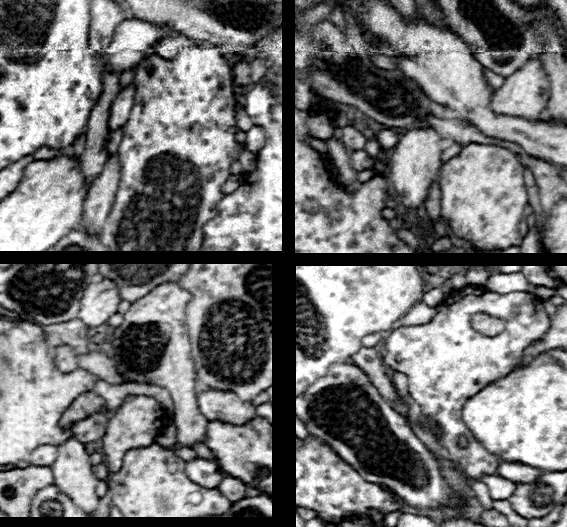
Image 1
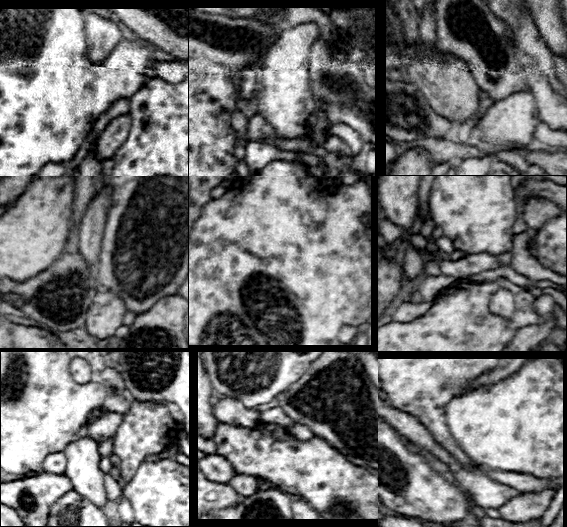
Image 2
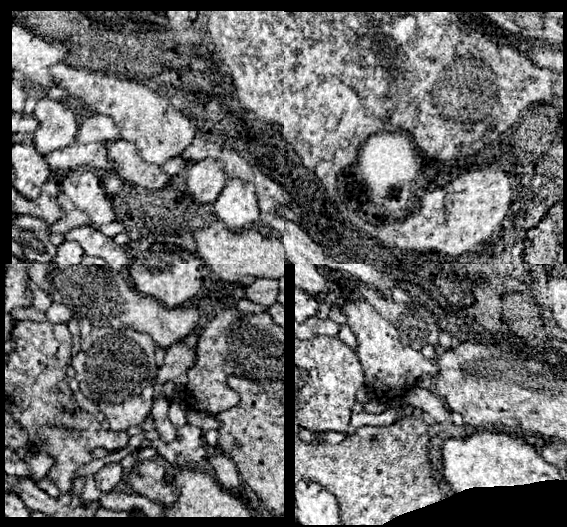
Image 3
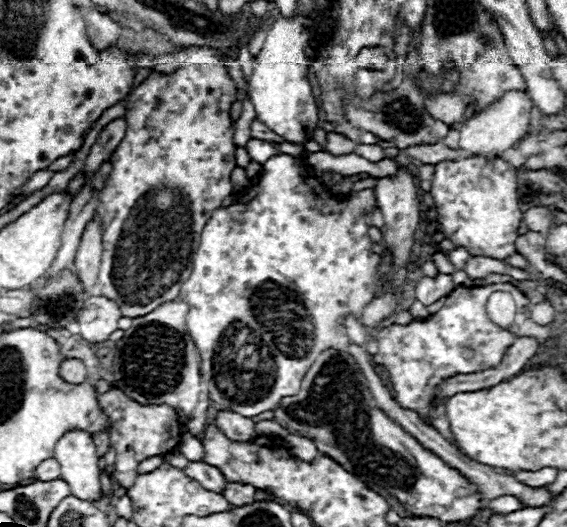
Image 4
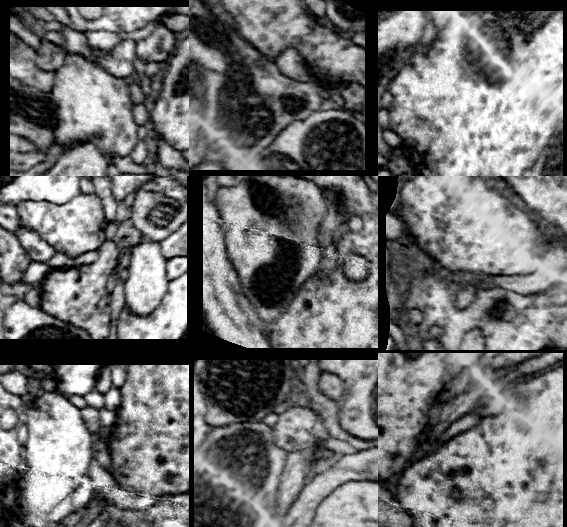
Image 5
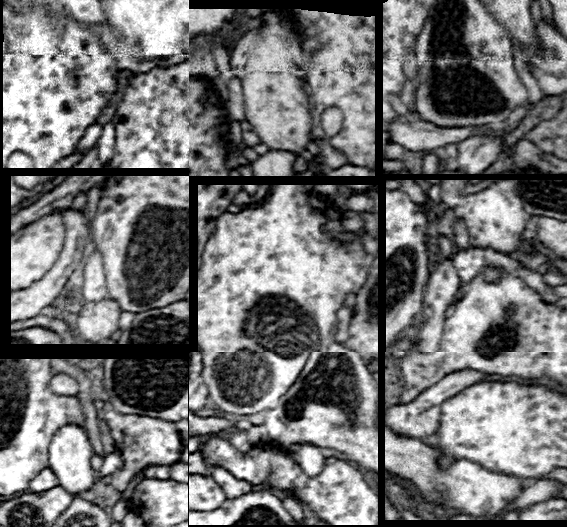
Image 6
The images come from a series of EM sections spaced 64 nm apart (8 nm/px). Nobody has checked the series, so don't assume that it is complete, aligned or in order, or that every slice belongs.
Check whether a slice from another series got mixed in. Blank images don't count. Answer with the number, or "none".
3

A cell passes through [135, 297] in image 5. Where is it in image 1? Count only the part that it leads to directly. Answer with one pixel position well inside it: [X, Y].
[73, 473]

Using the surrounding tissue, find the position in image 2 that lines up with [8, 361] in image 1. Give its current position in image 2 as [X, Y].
[27, 371]

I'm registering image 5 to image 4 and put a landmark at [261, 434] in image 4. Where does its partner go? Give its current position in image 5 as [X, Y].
[331, 91]

